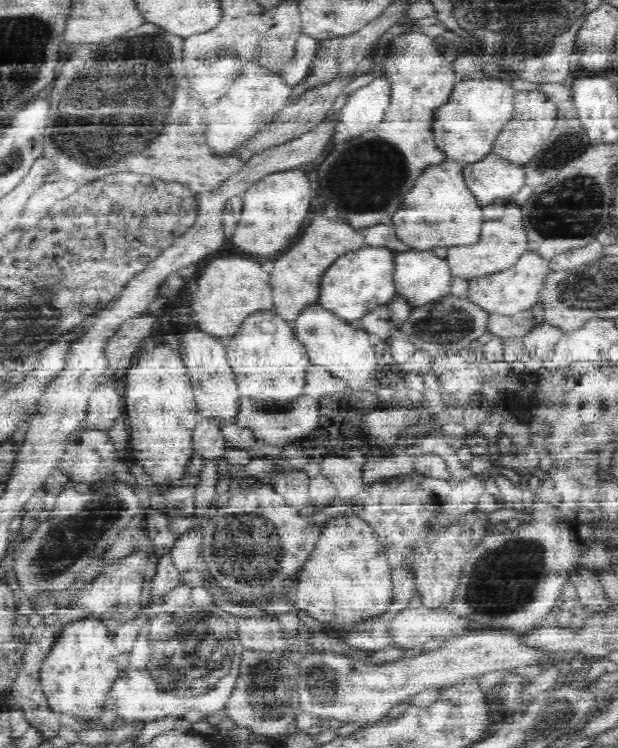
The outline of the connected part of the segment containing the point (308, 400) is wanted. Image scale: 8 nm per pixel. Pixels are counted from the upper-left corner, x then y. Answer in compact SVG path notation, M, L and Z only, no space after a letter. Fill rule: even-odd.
M302 396L293 402L288 411L283 413L258 412L256 405L246 402L248 398L242 397L241 412L237 416L237 424L241 427L250 428L256 436L256 440L263 441L268 445L289 446L295 441L308 438L312 430L322 426L322 402L314 396Z

